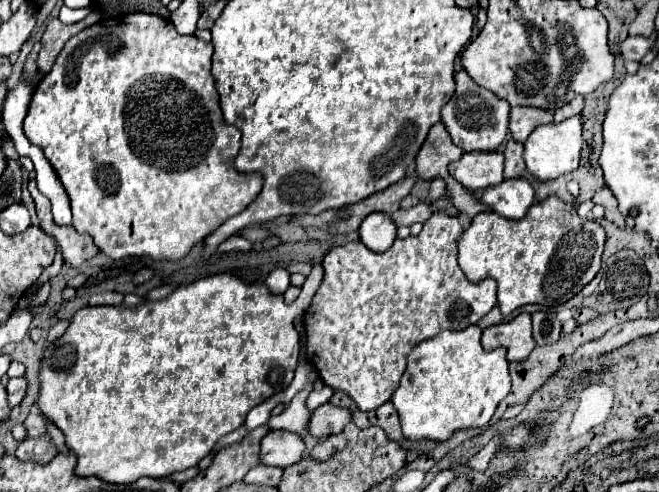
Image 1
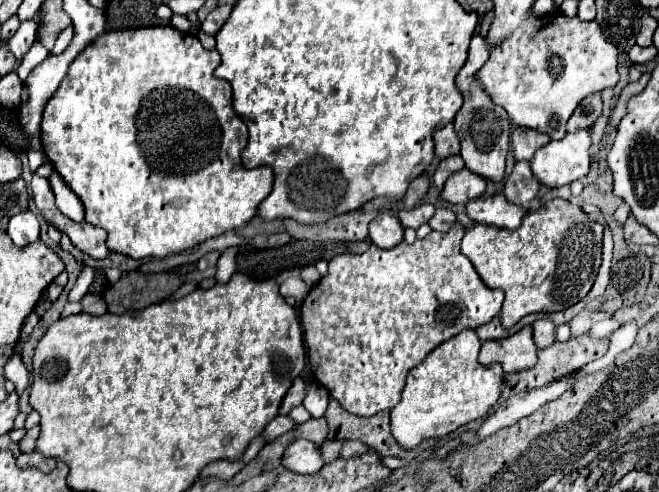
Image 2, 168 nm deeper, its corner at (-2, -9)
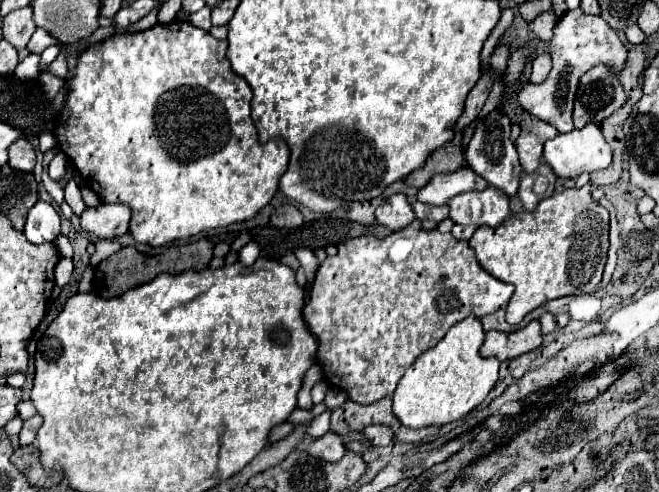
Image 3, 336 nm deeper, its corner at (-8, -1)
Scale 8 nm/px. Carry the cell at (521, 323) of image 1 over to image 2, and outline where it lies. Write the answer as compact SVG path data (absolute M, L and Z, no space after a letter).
M523 327L519 333L507 339L485 341L479 351L479 363L499 363L505 373L523 371L537 363L537 347L533 343L531 327Z

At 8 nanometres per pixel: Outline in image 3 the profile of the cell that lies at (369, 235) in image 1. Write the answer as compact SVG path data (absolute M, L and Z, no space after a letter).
M401 193L383 199L381 205L377 207L375 215L377 215L377 221L381 225L385 225L389 231L399 231L399 229L407 227L415 219L413 209L407 203L407 197L401 195Z

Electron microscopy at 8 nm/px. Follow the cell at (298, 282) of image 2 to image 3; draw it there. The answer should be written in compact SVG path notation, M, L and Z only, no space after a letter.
M297 249L297 251L295 251L295 255L297 255L297 259L301 261L301 267L303 267L303 271L305 271L307 285L309 285L309 283L313 281L315 273L317 273L319 261L317 261L317 257L315 257L315 253L313 253L311 249Z

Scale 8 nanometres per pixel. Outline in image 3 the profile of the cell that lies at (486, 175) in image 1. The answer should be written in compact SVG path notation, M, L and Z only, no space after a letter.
M465 165L453 173L437 175L435 179L431 179L431 183L427 183L427 187L423 187L417 193L417 199L429 205L445 205L449 199L453 199L459 193L479 191L485 189L487 185L489 183L485 183L481 175L475 175L475 171L471 171L471 167Z

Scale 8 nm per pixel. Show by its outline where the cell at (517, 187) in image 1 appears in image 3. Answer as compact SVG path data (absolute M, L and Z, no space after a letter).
M487 187L483 191L463 193L449 201L449 217L461 225L501 225L513 211L509 207L509 197L495 187Z

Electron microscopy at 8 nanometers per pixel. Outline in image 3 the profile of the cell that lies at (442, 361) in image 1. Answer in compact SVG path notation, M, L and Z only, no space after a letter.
M467 317L453 325L447 335L429 351L425 351L411 369L405 371L393 395L393 413L409 429L423 429L429 425L447 425L469 415L485 401L499 379L499 359L485 359L479 355L485 331L477 317Z

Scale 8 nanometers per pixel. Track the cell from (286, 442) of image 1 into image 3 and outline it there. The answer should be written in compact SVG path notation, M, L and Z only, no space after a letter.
M329 431L329 433L325 433L323 437L319 437L311 443L307 447L307 453L317 457L317 459L333 463L333 461L339 461L345 455L345 443L337 433Z

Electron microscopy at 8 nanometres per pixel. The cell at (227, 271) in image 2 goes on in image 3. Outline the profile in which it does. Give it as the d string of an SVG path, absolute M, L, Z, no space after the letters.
M247 243L247 245L245 245L245 247L241 247L241 249L239 249L239 253L237 253L239 263L241 263L241 265L245 265L245 267L253 265L257 257L259 257L259 247L257 247L255 243Z

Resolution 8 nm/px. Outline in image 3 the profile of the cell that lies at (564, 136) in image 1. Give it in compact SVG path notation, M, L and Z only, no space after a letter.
M587 125L583 129L573 129L569 133L559 133L557 137L545 141L545 149L543 149L543 161L553 169L553 173L557 177L579 177L581 173L591 173L591 171L599 171L609 167L611 163L611 147L607 145L607 141L601 135L601 127L599 125Z

